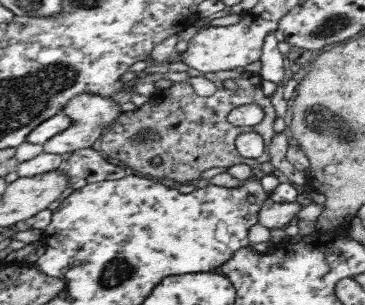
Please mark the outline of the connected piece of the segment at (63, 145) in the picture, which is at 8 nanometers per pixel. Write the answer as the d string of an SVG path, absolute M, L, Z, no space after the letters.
M83 92L73 96L60 109L62 115L69 118L70 124L53 137L50 137L42 146L45 153L68 156L79 149L89 149L97 139L101 139L103 131L110 128L117 117L124 111L121 103L113 96L100 96L91 92Z

